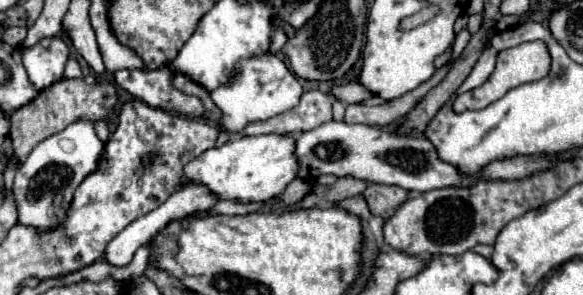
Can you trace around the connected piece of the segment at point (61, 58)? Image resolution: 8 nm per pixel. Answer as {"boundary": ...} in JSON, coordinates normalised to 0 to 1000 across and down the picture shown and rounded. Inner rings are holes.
{"boundary":[[[74,129],[60,156],[39,169],[39,217],[53,285],[74,305],[108,271],[108,237],[118,203],[118,163],[108,129]]]}

